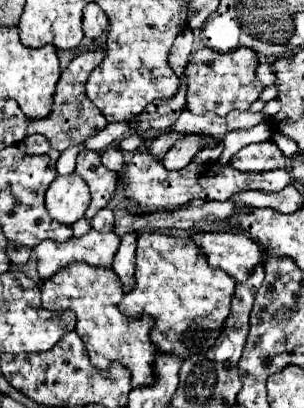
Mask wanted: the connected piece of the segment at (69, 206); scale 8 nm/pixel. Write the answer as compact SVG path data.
M79 174L57 176L47 190L45 204L53 220L61 224L75 224L89 208L89 186Z

